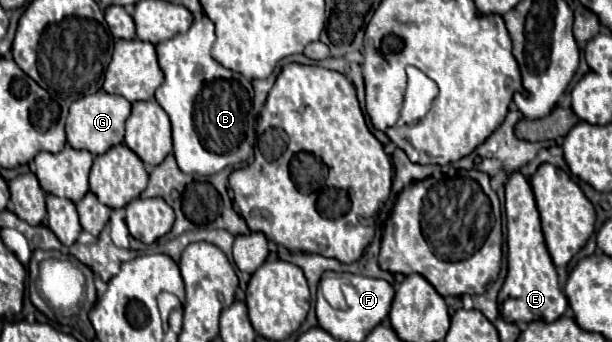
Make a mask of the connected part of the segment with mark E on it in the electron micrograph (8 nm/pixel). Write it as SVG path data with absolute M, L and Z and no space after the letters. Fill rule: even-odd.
M514 171L506 183L506 243L508 243L508 277L498 293L500 313L510 323L530 323L530 321L556 321L568 307L566 295L560 291L558 273L550 259L544 243L540 215L536 209L534 193L528 179Z

